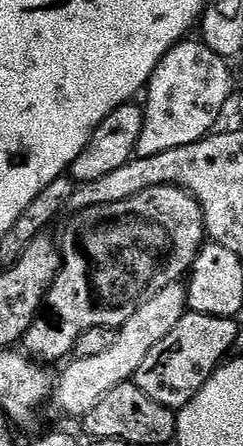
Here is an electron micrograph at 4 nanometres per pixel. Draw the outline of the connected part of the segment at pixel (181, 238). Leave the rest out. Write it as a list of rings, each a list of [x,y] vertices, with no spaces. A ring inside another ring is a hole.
[[[152,187],[143,193],[135,193],[135,197],[127,201],[88,207],[70,216],[69,220],[64,220],[65,228],[59,238],[61,265],[57,276],[45,294],[43,310],[23,338],[24,350],[38,361],[64,360],[72,356],[79,337],[83,337],[87,329],[122,327],[143,301],[169,283],[178,282],[188,272],[207,239],[201,206],[181,187]]]

